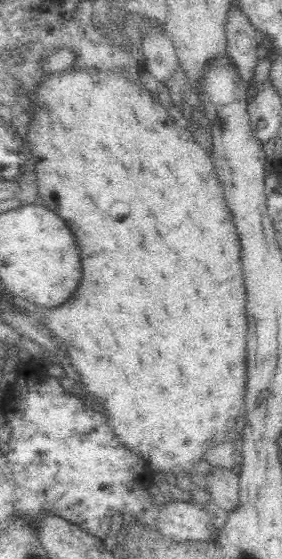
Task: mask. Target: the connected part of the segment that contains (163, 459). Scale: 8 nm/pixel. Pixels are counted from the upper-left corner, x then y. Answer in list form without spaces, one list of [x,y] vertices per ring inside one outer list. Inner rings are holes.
[[[65,70],[65,72],[61,72],[61,74],[49,76],[49,80],[45,80],[43,84],[39,82],[39,90],[35,90],[35,92],[37,92],[37,96],[35,96],[35,106],[29,109],[35,110],[35,114],[33,114],[31,124],[27,126],[27,130],[29,130],[29,134],[25,136],[27,140],[23,138],[23,134],[20,134],[22,143],[29,144],[29,150],[31,150],[31,152],[27,152],[29,158],[33,156],[35,162],[37,162],[37,166],[33,169],[37,170],[37,189],[39,190],[39,196],[41,196],[39,203],[45,204],[49,210],[53,210],[55,214],[59,214],[59,216],[69,224],[69,228],[73,230],[73,234],[75,234],[75,238],[77,238],[77,244],[79,244],[79,248],[81,248],[81,262],[83,262],[83,278],[81,278],[81,282],[79,282],[79,286],[77,286],[73,298],[67,300],[65,304],[61,304],[59,308],[53,307],[37,310],[35,311],[35,316],[38,322],[43,323],[53,335],[62,340],[67,352],[69,352],[67,358],[69,358],[71,362],[68,362],[68,364],[70,365],[70,368],[75,368],[75,370],[69,370],[68,375],[70,380],[77,380],[77,382],[73,382],[73,384],[81,384],[81,380],[83,380],[85,386],[87,386],[87,392],[93,394],[93,396],[97,396],[96,399],[99,403],[103,404],[103,408],[105,408],[105,410],[103,410],[103,415],[105,416],[105,419],[107,419],[107,423],[109,423],[111,429],[113,429],[113,433],[119,437],[119,442],[122,442],[129,450],[141,455],[141,459],[149,464],[153,472],[165,474],[170,477],[171,480],[174,480],[174,478],[179,475],[189,475],[189,478],[191,478],[192,481],[199,482],[202,470],[206,467],[203,457],[208,452],[207,450],[213,446],[213,442],[220,442],[226,439],[228,431],[233,430],[232,426],[234,426],[235,421],[239,417],[245,416],[246,413],[244,410],[244,399],[246,392],[245,382],[247,382],[247,365],[245,364],[245,362],[247,362],[247,352],[245,352],[247,316],[245,316],[245,286],[243,286],[243,274],[241,274],[241,262],[239,262],[239,250],[241,250],[241,246],[239,246],[237,228],[233,226],[231,212],[229,212],[229,207],[227,207],[223,188],[217,180],[217,173],[215,172],[209,155],[209,149],[203,140],[202,134],[197,134],[197,136],[195,136],[197,142],[199,142],[199,144],[197,144],[197,142],[193,140],[193,134],[187,132],[187,130],[183,130],[183,128],[179,128],[179,126],[171,120],[171,116],[167,114],[165,106],[161,106],[161,104],[147,92],[147,88],[149,88],[149,92],[153,92],[152,84],[148,80],[133,82],[130,78],[126,77],[122,70],[101,70],[101,72],[93,72],[93,70]],[[167,152],[171,152],[171,158],[165,158]]]

